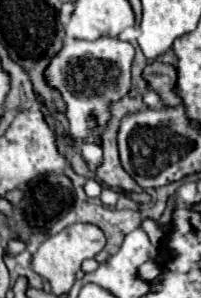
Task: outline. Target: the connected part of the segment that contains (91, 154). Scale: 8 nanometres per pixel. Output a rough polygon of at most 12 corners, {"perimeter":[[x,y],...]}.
{"perimeter":[[84,141],[80,145],[82,157],[90,167],[102,163],[102,147]]}

